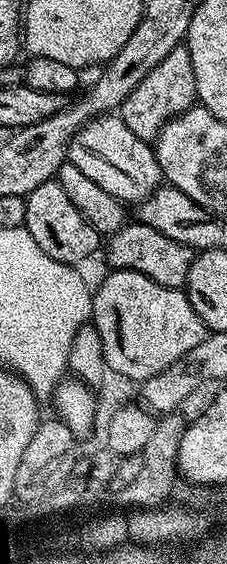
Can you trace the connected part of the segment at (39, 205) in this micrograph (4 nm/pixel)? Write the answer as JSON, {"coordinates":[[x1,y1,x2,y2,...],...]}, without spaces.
{"coordinates":[[54,180,38,184,38,188,34,188,34,192,24,198,24,203,26,216,23,226,30,232,30,236,34,236,38,248,42,248,46,256,54,256,54,260,59,262,75,264,101,249,102,235,84,219,78,208,74,208,74,204,70,204,62,184]]}

